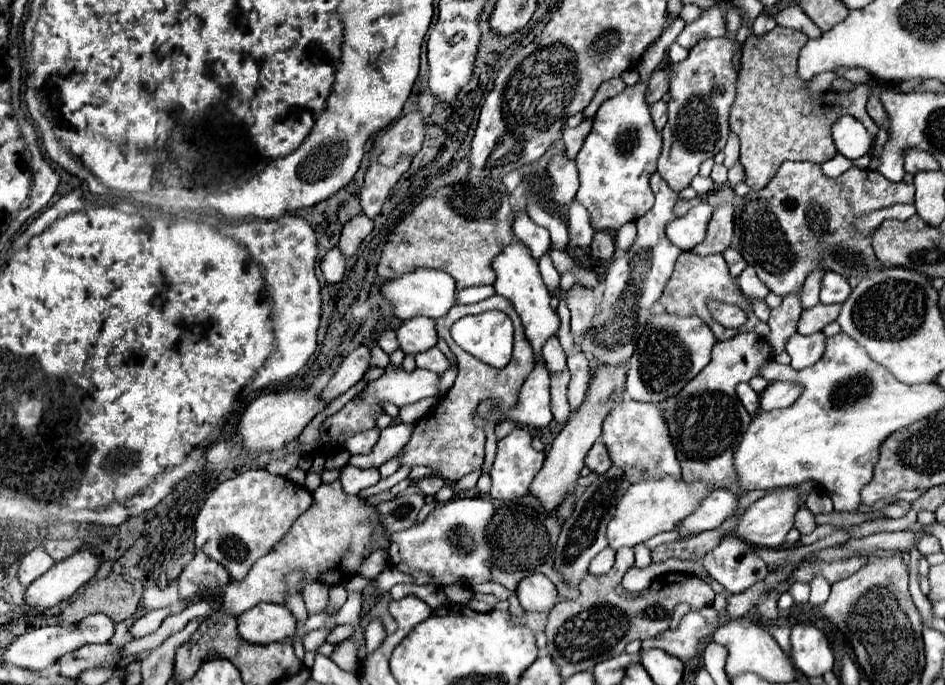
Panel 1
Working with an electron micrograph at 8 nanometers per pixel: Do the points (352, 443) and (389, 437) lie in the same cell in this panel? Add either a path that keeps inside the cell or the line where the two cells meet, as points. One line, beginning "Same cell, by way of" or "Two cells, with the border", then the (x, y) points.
Two cells, with the border (351, 455), (367, 454), (376, 445), (377, 439), (379, 439), (380, 437), (381, 431)

